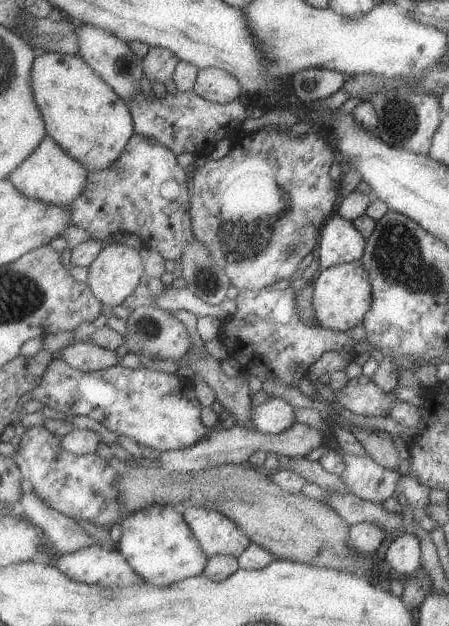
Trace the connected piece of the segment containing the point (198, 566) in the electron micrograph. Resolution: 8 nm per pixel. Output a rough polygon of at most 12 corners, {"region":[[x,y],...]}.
{"region":[[156,504],[122,524],[120,551],[146,583],[205,573],[185,516]]}

